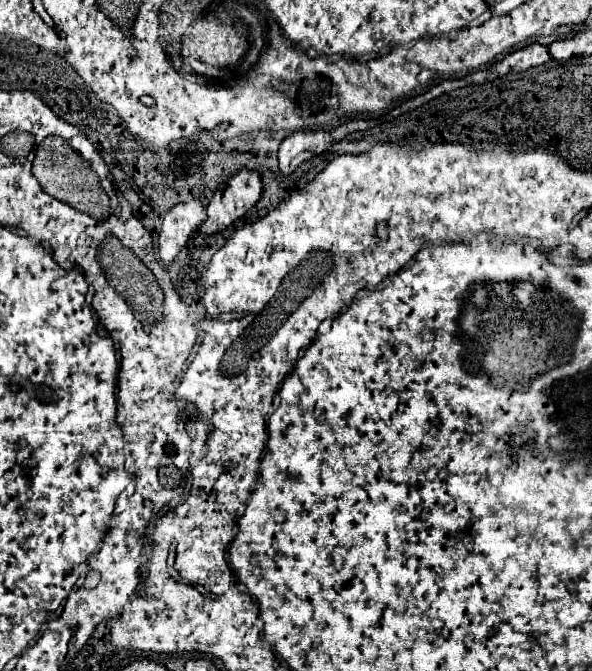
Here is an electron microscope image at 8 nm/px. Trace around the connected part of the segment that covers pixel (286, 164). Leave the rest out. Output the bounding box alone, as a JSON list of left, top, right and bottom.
[278,120,372,175]

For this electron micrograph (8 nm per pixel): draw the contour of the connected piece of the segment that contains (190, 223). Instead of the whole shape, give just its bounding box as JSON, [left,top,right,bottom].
[158,199,206,259]

